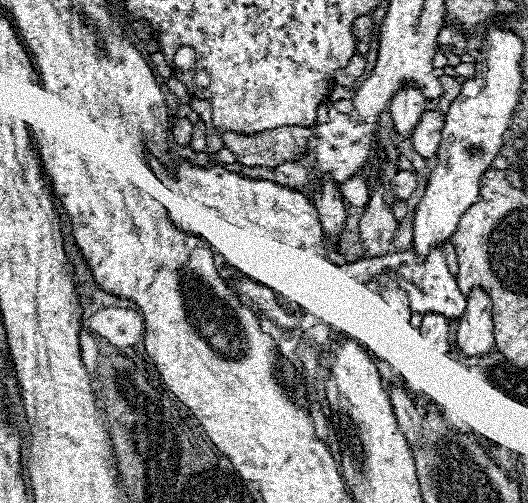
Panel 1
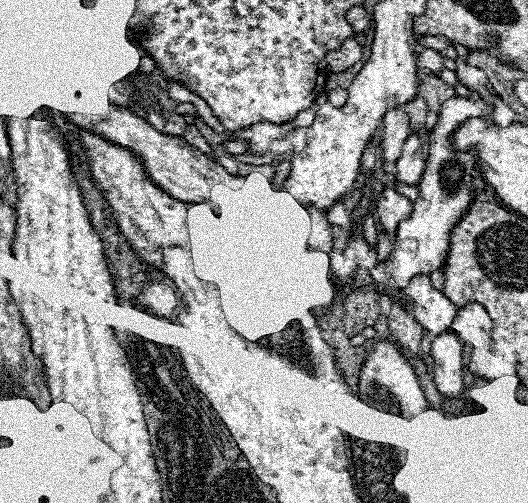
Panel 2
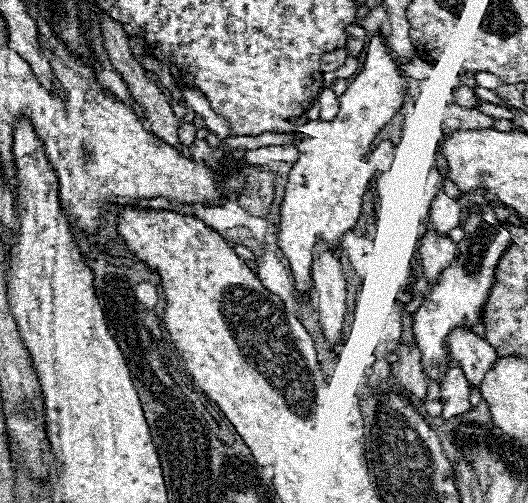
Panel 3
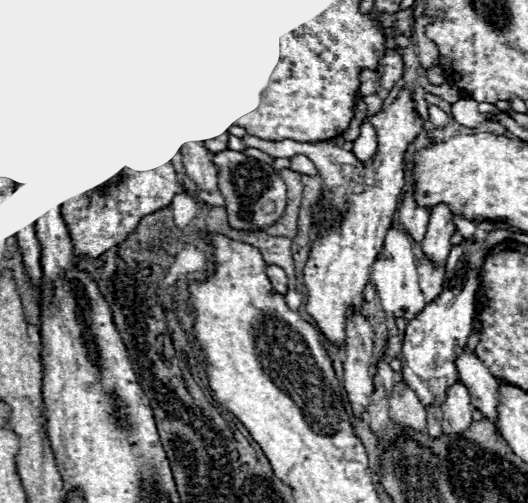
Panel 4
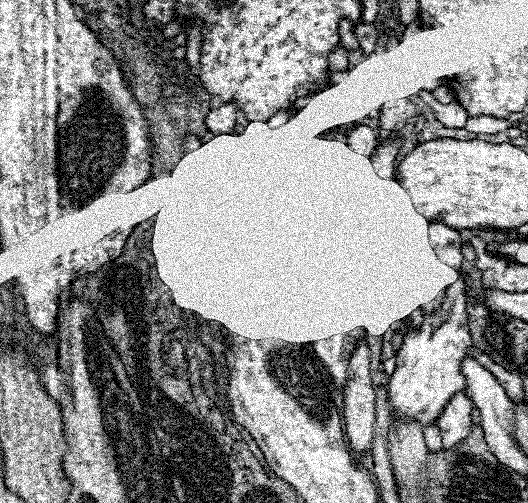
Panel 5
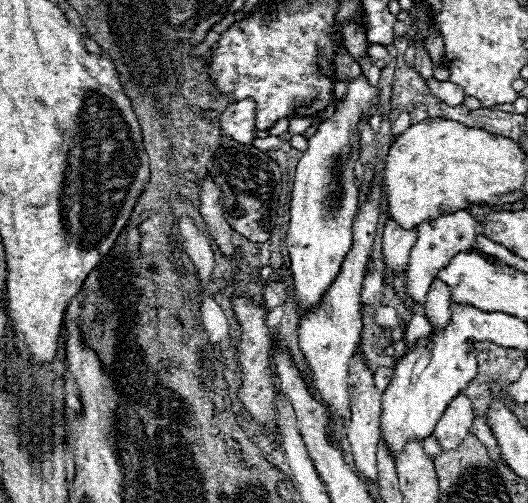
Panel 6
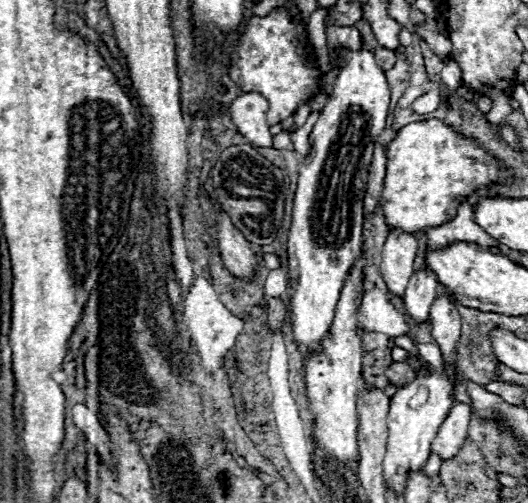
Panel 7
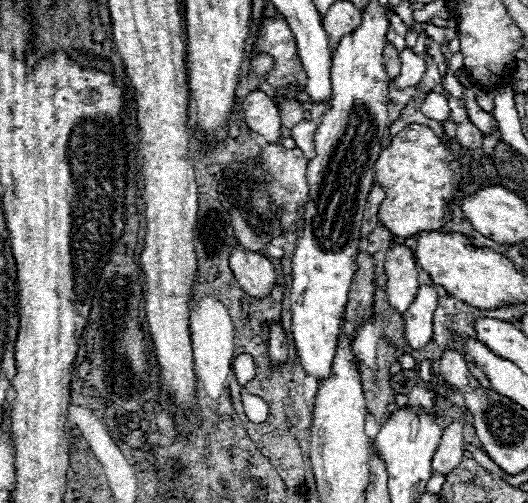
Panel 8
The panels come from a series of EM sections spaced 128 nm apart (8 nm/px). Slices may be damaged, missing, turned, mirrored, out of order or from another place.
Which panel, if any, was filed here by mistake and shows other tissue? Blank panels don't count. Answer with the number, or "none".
none

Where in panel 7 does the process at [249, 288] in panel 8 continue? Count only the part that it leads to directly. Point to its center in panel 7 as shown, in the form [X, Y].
[241, 262]

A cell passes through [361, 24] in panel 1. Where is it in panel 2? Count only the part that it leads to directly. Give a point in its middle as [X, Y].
[358, 17]

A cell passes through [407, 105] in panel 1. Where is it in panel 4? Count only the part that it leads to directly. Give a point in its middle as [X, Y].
[414, 220]

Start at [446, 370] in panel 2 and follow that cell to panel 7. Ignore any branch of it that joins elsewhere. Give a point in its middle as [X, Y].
[451, 436]

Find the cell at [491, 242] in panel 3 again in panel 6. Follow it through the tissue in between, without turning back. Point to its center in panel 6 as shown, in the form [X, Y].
[423, 383]

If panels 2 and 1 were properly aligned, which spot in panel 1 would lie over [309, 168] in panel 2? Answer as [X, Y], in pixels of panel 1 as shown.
[327, 168]

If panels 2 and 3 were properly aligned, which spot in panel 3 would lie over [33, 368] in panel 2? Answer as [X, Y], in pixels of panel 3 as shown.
[20, 351]

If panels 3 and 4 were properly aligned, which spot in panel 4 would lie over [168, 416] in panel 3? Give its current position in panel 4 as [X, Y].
[177, 425]

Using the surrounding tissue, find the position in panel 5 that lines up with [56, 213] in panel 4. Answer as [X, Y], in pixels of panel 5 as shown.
[37, 181]

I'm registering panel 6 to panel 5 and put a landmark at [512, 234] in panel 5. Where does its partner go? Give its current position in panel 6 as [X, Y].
[505, 218]

